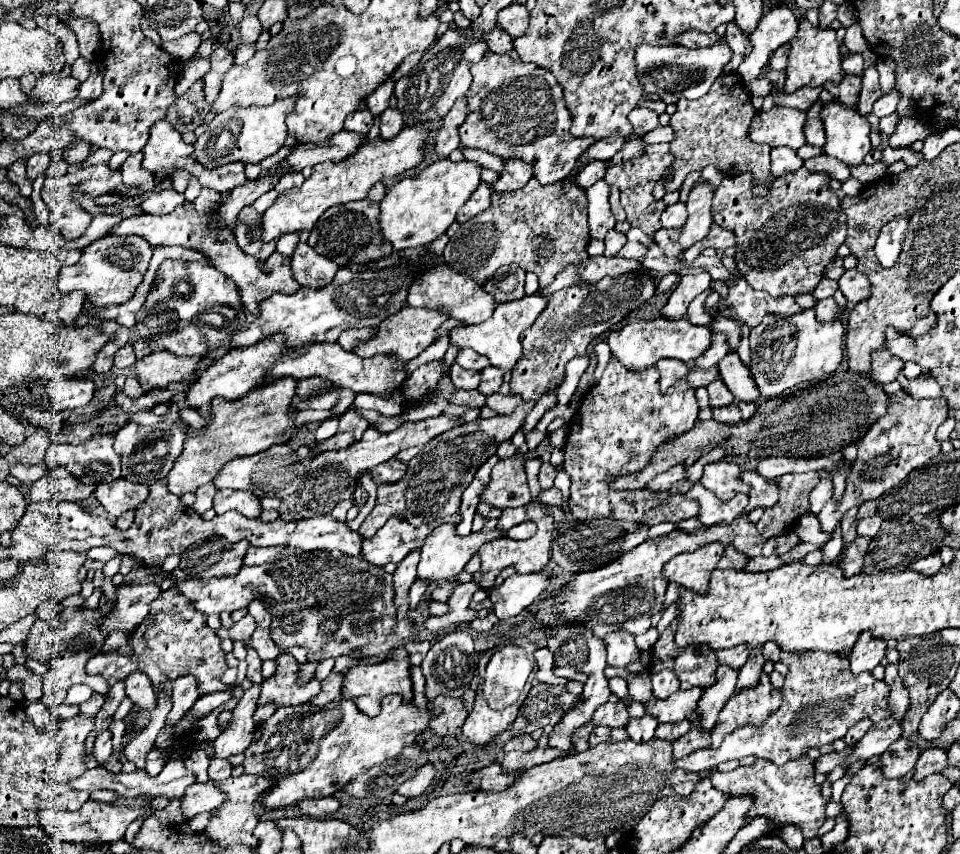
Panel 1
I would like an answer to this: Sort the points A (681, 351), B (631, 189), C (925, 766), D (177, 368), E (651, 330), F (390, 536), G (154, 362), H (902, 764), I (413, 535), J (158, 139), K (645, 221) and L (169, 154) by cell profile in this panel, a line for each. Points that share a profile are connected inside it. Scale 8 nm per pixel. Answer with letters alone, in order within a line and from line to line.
A E
B K
C
D G
F I
H
J L

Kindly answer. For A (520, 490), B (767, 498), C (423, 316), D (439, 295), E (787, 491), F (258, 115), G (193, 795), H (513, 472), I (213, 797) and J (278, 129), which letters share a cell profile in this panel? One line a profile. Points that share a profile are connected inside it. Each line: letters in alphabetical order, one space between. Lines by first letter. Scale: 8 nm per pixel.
A H
B
C
D
E
F J
G I

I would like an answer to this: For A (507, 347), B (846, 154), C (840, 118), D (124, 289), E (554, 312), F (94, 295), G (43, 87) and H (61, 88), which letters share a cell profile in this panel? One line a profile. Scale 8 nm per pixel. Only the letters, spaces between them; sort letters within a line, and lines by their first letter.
A
B C
D F
E
G H

